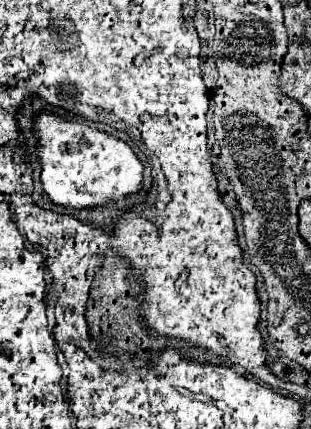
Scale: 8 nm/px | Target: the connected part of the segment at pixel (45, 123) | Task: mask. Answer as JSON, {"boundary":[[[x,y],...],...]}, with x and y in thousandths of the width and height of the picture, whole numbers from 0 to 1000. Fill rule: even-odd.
{"boundary":[[[125,266],[113,275],[113,312],[125,322],[138,392],[132,424],[170,476],[222,490],[318,485],[453,443],[460,382],[434,354],[370,317],[170,266]]]}

